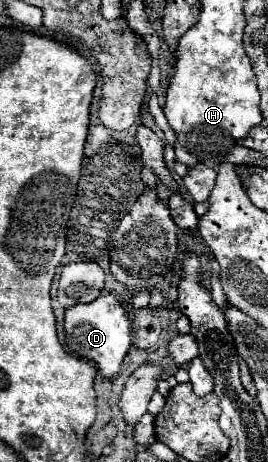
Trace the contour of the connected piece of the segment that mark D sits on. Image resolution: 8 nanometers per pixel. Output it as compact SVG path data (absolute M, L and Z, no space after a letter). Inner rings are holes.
M110 292L98 296L94 302L70 306L64 314L64 332L66 332L66 346L76 356L98 364L98 370L104 378L112 378L114 374L118 374L122 360L132 346L130 318L122 308L122 302Z

